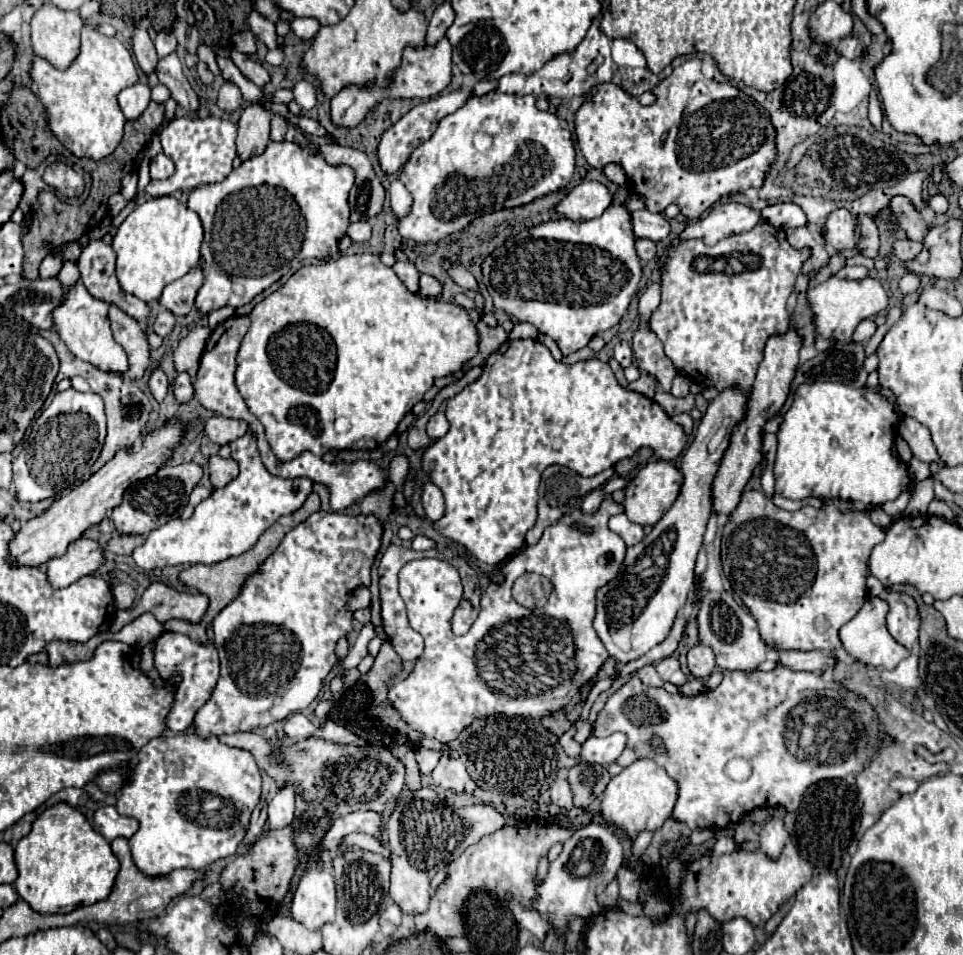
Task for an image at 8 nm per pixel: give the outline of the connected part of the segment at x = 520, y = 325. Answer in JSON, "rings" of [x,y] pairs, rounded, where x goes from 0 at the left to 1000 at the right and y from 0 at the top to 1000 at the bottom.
{"rings":[[[537,337],[533,348],[529,350],[529,354],[551,354],[551,356],[558,356],[560,354],[560,346],[553,341],[553,339],[545,339],[545,337]]]}

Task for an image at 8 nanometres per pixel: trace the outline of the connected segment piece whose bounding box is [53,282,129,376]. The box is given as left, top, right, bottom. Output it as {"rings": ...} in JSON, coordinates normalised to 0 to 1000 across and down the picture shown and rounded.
{"rings":[[[84,295],[74,299],[67,308],[67,316],[55,325],[55,335],[57,335],[57,346],[61,348],[63,356],[70,360],[70,364],[84,377],[94,379],[99,385],[111,392],[128,392],[132,390],[132,371],[130,366],[117,356],[115,343],[113,343],[113,333],[111,333],[113,318],[97,312]]]}

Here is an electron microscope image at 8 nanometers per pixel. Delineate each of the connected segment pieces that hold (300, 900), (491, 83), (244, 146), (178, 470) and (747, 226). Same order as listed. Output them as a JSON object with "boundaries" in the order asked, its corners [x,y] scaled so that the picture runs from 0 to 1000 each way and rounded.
{"boundaries":[[[[342,907],[317,911],[304,936],[302,961],[323,974],[348,963],[348,924]]],[[[499,84],[499,86],[495,86],[495,88],[491,90],[491,98],[493,98],[493,101],[502,101],[502,98],[508,98],[510,94],[514,94],[516,90],[518,90],[516,84]]],[[[259,109],[256,113],[252,113],[246,142],[246,161],[250,168],[256,168],[275,157],[279,149],[281,121],[281,115],[273,109]]],[[[200,484],[184,486],[184,488],[173,486],[167,492],[163,492],[163,496],[136,507],[128,519],[128,526],[115,536],[115,547],[119,555],[126,559],[155,559],[157,555],[169,551],[171,547],[186,542],[188,534],[196,524],[200,509],[205,509],[209,498],[211,498],[209,490]]],[[[755,212],[749,216],[742,216],[730,230],[715,235],[705,249],[730,249],[732,255],[740,258],[753,247],[776,243],[790,230],[790,224],[774,214]]]]}

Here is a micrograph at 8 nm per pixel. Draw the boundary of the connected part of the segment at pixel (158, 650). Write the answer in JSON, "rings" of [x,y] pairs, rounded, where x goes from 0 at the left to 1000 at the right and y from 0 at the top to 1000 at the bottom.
{"rings":[[[169,662],[161,672],[161,699],[165,702],[167,710],[175,710],[178,706],[188,706],[190,714],[184,718],[182,725],[182,739],[173,750],[173,762],[180,766],[192,766],[205,748],[205,743],[217,733],[225,710],[227,710],[227,689],[225,679],[217,670],[217,674],[200,672],[196,666],[186,662]]]}

